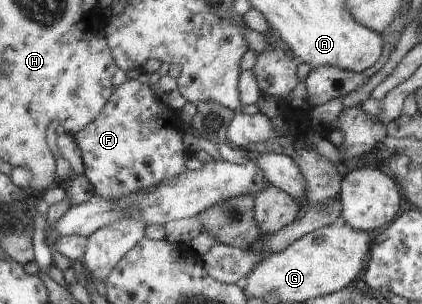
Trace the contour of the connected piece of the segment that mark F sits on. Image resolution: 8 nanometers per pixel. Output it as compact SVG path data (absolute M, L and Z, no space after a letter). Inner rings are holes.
M128 77L116 87L101 115L82 129L82 133L74 135L82 151L85 176L95 195L114 201L144 189L154 189L164 179L184 175L187 157L180 135L186 126L180 115L170 109L150 85Z

